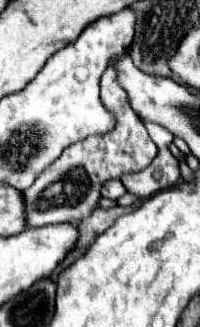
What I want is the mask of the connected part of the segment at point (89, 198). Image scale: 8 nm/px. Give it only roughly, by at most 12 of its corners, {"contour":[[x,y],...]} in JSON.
{"contour":[[110,60],[114,134],[68,146],[22,190],[28,228],[80,222],[102,182],[158,154]]}

